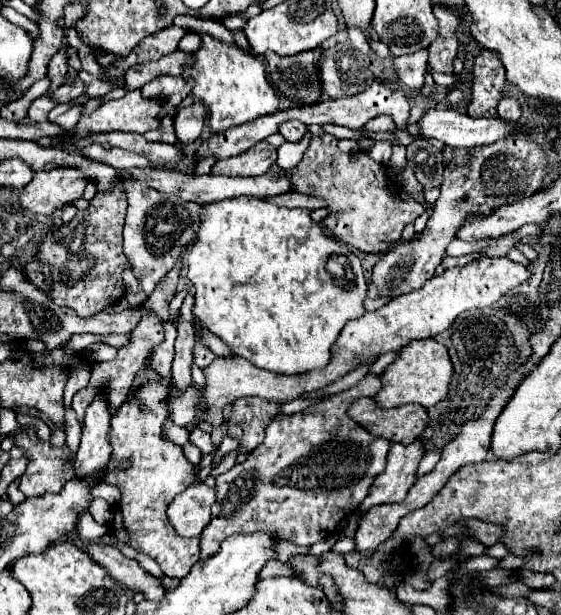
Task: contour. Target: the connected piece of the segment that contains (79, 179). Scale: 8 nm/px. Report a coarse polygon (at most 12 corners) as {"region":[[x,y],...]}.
{"region":[[35,172],[21,206],[51,216],[81,198],[85,172]]}

